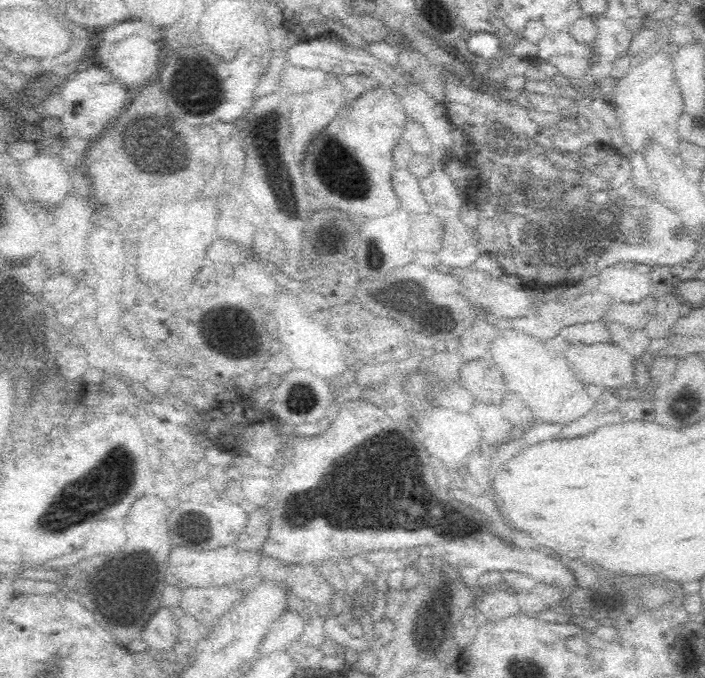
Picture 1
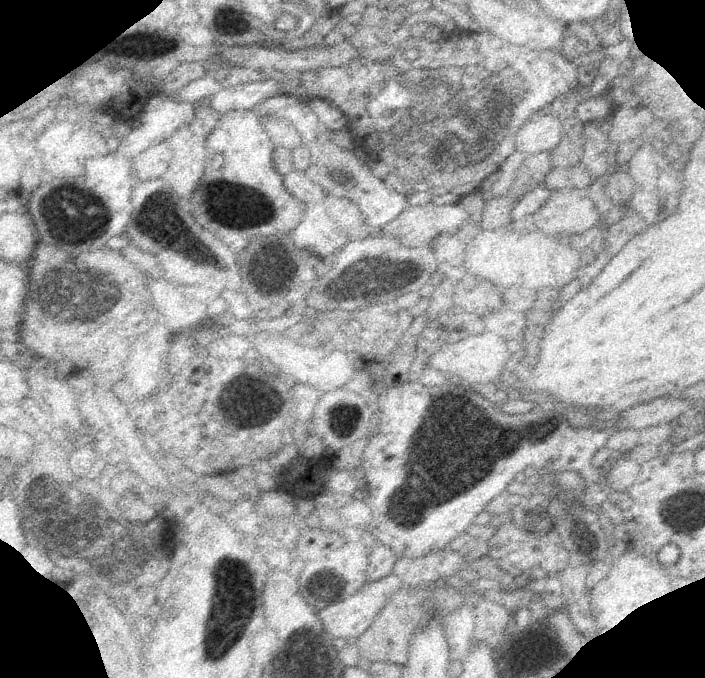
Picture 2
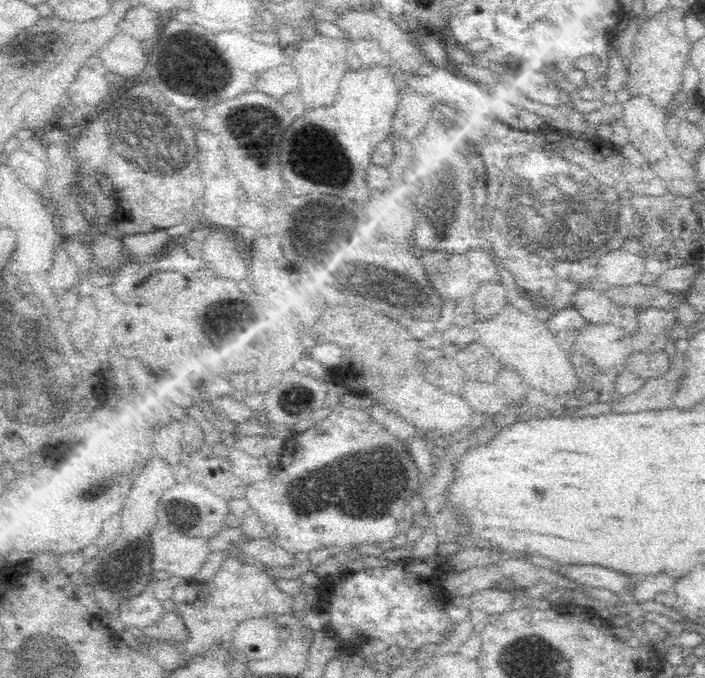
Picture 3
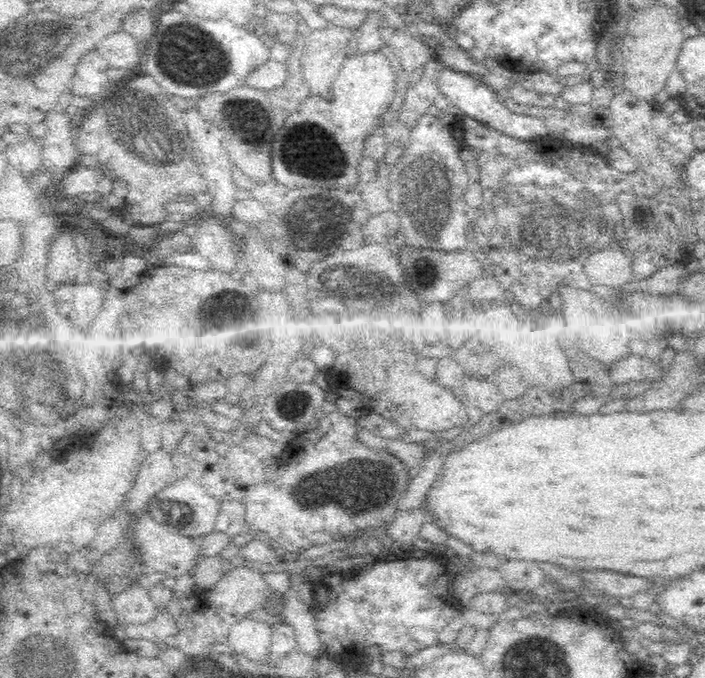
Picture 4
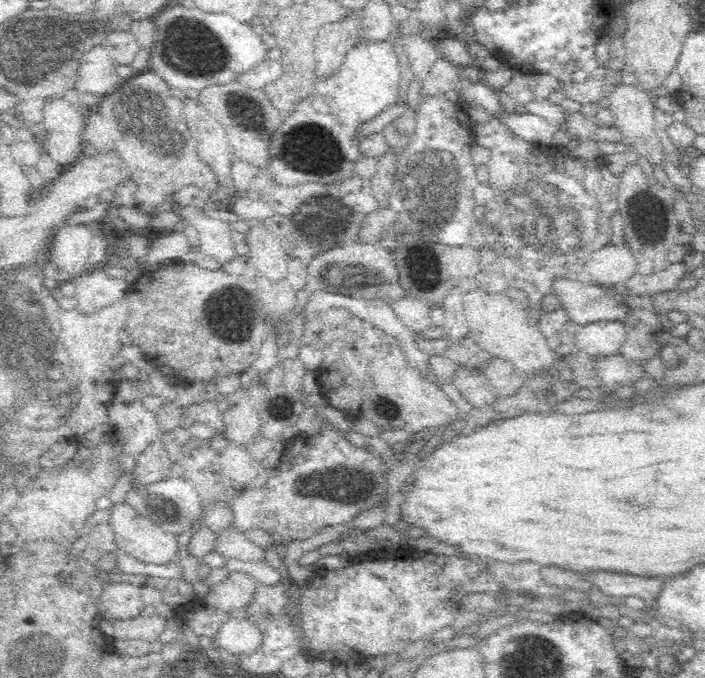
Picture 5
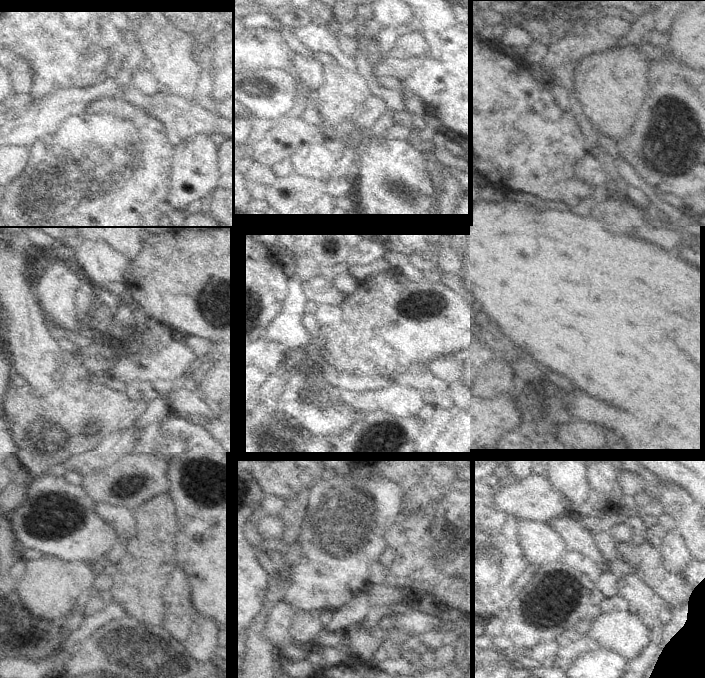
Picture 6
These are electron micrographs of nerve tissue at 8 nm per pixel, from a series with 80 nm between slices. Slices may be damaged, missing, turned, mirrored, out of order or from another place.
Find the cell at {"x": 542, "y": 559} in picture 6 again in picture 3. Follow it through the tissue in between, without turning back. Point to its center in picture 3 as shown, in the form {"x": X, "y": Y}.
{"x": 620, "y": 267}

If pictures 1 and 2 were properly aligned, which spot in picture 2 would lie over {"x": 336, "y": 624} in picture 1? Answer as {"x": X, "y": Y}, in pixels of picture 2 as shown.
{"x": 503, "y": 581}

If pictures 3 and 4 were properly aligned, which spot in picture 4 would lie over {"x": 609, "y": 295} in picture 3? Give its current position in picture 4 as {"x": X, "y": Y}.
{"x": 600, "y": 300}

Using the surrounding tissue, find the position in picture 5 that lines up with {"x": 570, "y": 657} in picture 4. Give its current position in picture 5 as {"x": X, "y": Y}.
{"x": 565, "y": 657}

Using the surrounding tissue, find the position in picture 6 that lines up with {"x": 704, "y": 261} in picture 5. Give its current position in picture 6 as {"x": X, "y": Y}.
{"x": 623, "y": 589}

